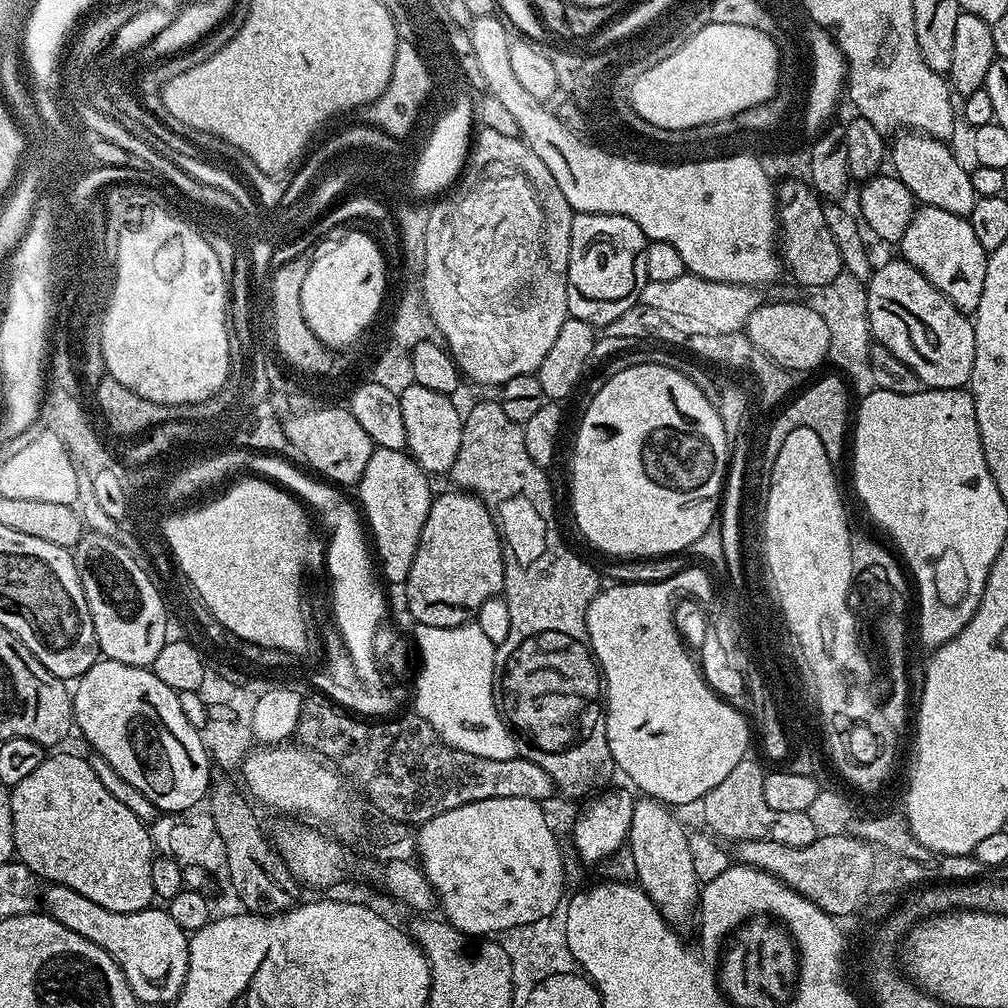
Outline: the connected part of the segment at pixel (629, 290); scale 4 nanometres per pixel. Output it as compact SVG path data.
M577 212L570 230L568 255L568 314L593 326L607 326L640 303L640 295L649 279L646 274L646 250L649 239L630 218Z

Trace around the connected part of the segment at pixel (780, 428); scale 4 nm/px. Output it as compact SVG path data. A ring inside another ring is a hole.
M833 375L834 376L824 376L821 380L814 381L801 396L798 396L798 394L793 395L791 399L776 412L781 411L771 421L773 433L772 440L770 441L770 450L772 452L776 452L776 448L780 448L780 443L784 440L785 433L798 430L799 428L806 428L808 430L814 430L814 434L818 434L822 446L826 446L826 454L833 462L840 462L843 456L845 459L846 441L850 436L850 408L848 412L850 388L839 375Z

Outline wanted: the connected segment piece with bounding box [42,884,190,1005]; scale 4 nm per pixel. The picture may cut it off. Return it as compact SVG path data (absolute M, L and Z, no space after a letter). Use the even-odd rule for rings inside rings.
M48 884L45 889L45 892L44 889L42 892L42 904L48 907L45 908L47 915L62 922L62 926L66 926L66 930L74 930L74 934L82 934L82 938L94 942L94 946L106 950L106 954L110 954L110 958L114 958L114 962L122 970L130 990L136 995L137 1001L141 1005L171 1005L180 997L180 991L186 982L188 973L190 936L189 933L182 930L182 926L178 926L178 922L174 922L174 918L170 918L170 914L163 907L149 906L133 912L115 912L106 910L106 906L98 906L98 902L90 902L90 898L78 894L78 890L70 890L70 886Z

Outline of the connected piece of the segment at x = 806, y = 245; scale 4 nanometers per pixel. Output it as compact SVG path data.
M784 182L778 188L778 251L785 269L792 271L792 276L806 290L824 287L834 282L844 271L842 254L838 254L838 242L830 234L824 217L825 205L821 197L804 182Z

